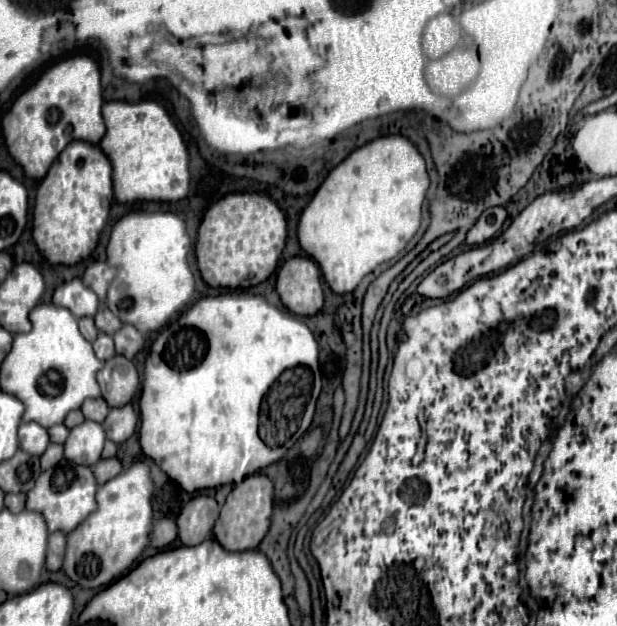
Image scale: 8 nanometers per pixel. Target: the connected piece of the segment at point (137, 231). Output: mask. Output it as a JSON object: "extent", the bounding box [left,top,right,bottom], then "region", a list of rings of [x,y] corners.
{"extent":[107,212,195,332],"region":[[[129,212],[125,214],[111,232],[107,244],[107,262],[117,262],[117,276],[107,290],[109,310],[123,322],[133,324],[139,332],[159,330],[175,312],[183,310],[195,292],[195,278],[189,270],[187,254],[191,240],[185,222],[173,212]]]}

